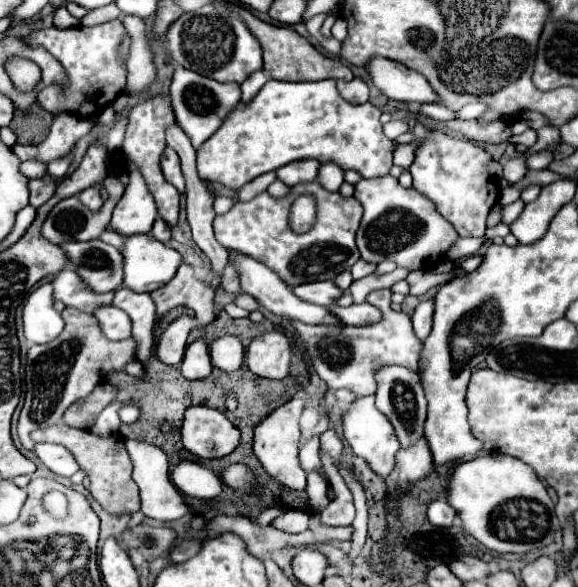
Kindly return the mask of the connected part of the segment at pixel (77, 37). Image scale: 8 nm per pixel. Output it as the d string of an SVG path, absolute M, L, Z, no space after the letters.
M111 20L105 24L97 24L91 28L75 26L75 28L43 28L27 34L23 42L27 46L43 46L47 52L51 52L67 70L71 86L67 90L61 88L45 88L37 94L37 104L47 110L49 114L57 116L61 112L77 114L81 118L93 118L97 116L105 106L109 106L125 88L127 82L127 68L119 58L119 44L127 36L127 30L123 22Z

